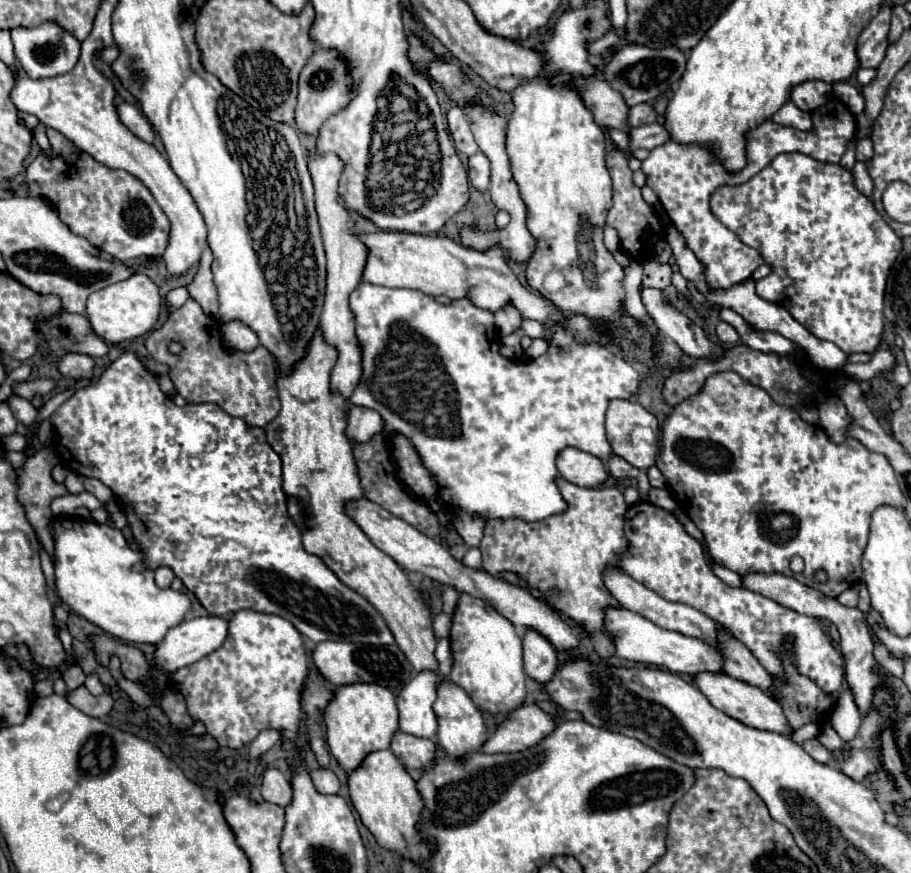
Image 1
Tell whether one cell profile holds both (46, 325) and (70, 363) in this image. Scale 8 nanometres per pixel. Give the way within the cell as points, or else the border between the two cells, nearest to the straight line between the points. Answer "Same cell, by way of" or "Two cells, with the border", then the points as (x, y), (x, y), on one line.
Two cells, with the border (55, 364), (58, 363), (58, 361), (65, 354), (67, 354), (67, 352), (76, 352), (77, 354), (88, 354), (89, 356), (93, 357)

